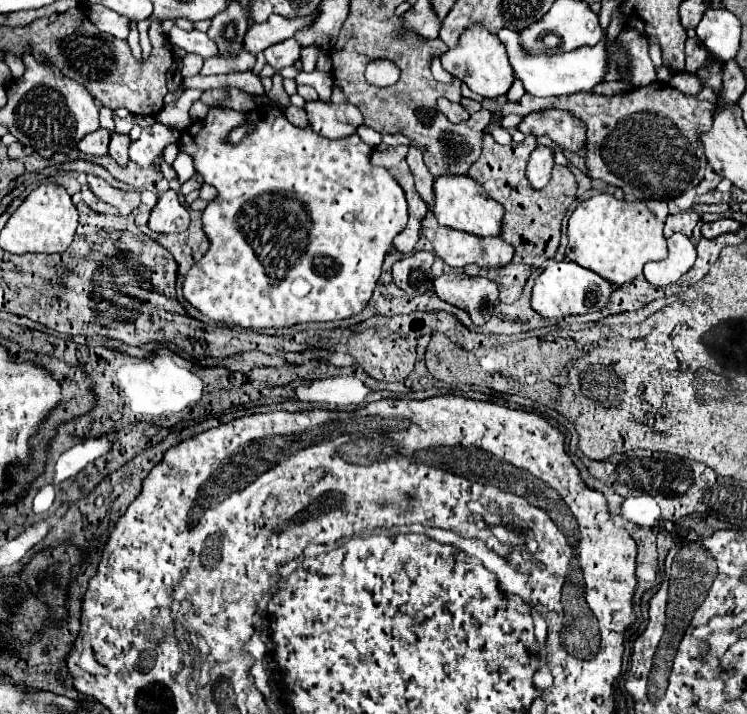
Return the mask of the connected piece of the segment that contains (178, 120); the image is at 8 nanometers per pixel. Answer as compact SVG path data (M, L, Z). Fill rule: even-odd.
M185 90L178 100L165 105L156 115L156 119L168 127L177 128L179 131L185 130L192 124L189 109L195 100L199 100L201 94L201 90Z

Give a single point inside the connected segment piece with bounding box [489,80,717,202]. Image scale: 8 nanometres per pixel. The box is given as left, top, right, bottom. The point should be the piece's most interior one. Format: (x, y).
(650, 136)

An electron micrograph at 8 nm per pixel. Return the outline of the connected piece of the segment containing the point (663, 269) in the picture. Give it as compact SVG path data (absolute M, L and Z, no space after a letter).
M673 234L667 240L667 248L669 248L669 256L665 260L649 262L645 264L645 270L643 270L645 280L655 288L675 284L693 266L697 258L693 240L685 238L683 234Z

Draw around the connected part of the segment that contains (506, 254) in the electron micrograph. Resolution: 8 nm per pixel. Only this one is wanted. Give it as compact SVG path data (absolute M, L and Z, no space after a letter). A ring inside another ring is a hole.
M433 226L423 230L425 238L433 244L435 256L439 256L451 268L463 268L477 264L479 268L503 268L513 258L513 246L501 238L479 238L463 234L445 226Z

